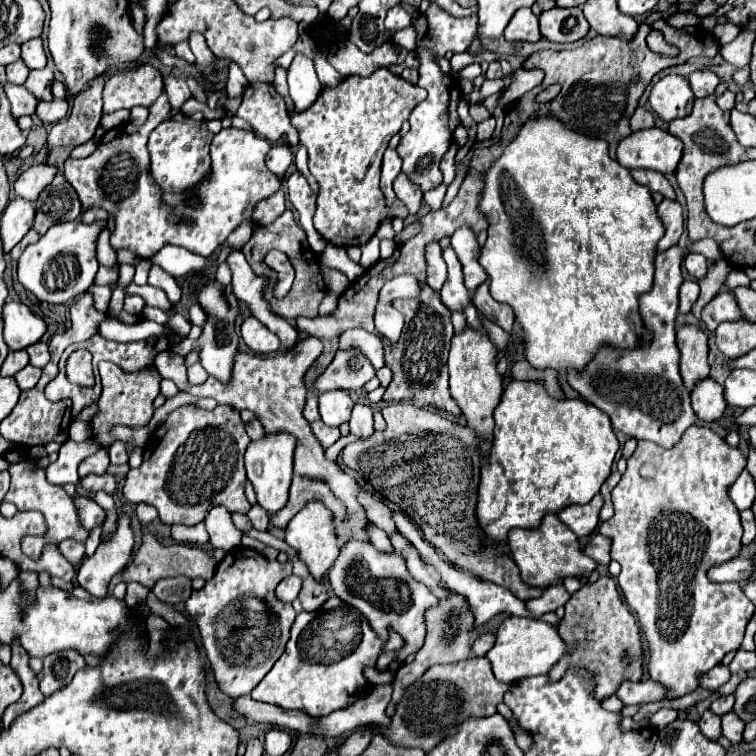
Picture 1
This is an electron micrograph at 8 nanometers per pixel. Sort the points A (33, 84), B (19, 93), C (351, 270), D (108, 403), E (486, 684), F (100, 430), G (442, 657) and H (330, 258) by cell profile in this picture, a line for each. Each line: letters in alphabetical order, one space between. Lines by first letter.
A
B
C H
D F
E
G

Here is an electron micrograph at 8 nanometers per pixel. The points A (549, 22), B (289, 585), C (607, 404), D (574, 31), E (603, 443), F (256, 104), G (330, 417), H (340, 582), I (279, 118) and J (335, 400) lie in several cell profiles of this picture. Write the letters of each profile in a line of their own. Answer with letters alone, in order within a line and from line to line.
A D
B
C
E
F I
G J
H

